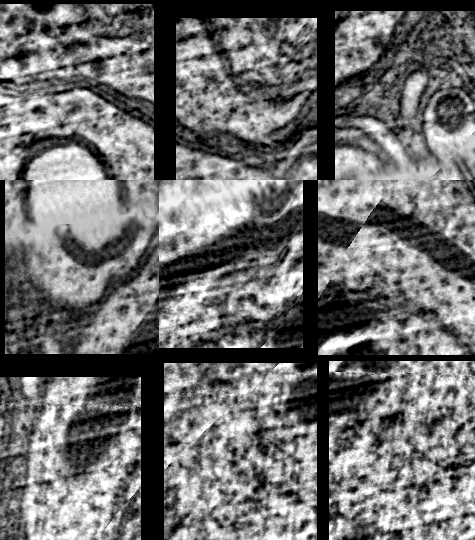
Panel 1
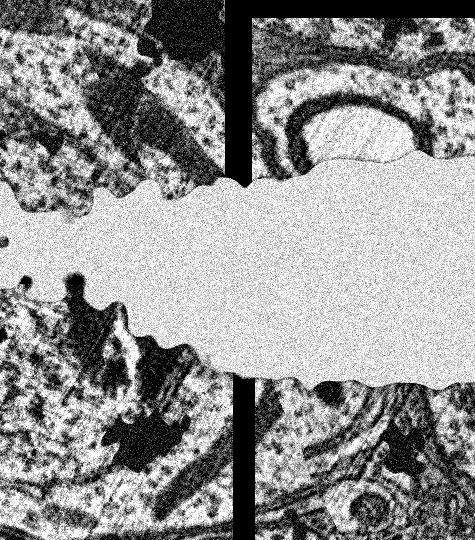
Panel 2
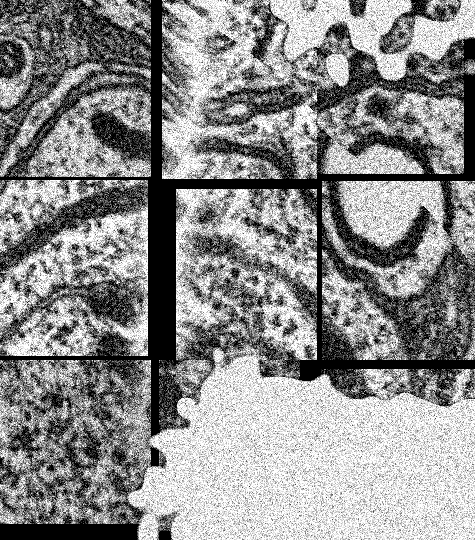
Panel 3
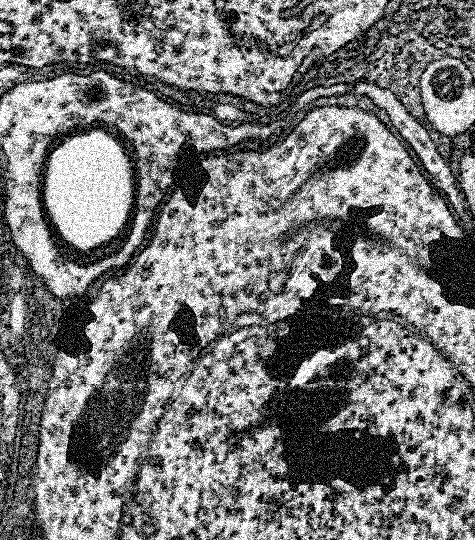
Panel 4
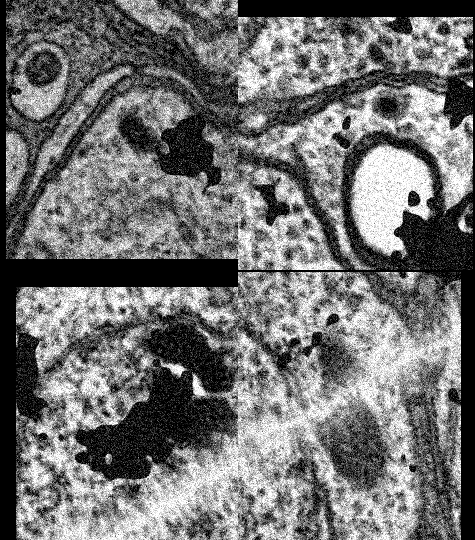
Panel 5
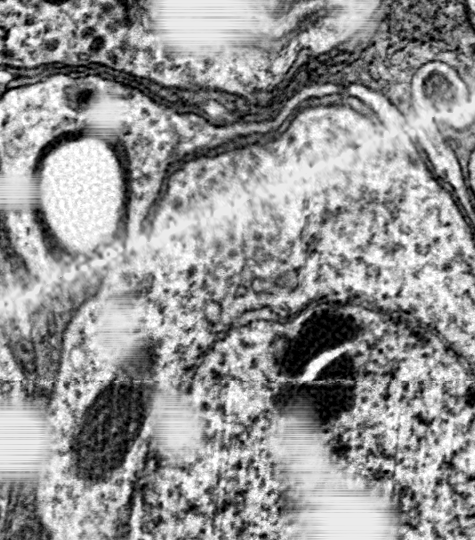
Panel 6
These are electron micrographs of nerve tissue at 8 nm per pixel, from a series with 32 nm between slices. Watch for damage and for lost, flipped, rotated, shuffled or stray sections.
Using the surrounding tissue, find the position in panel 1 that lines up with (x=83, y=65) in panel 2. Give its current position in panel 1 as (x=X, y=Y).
(x=46, y=494)

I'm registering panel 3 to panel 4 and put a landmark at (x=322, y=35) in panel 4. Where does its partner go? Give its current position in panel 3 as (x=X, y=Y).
(x=134, y=11)

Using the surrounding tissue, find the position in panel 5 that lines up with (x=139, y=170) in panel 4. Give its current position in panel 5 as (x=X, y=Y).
(x=342, y=182)

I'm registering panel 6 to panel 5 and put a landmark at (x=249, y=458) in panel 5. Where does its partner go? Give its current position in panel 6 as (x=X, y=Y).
(x=208, y=452)

